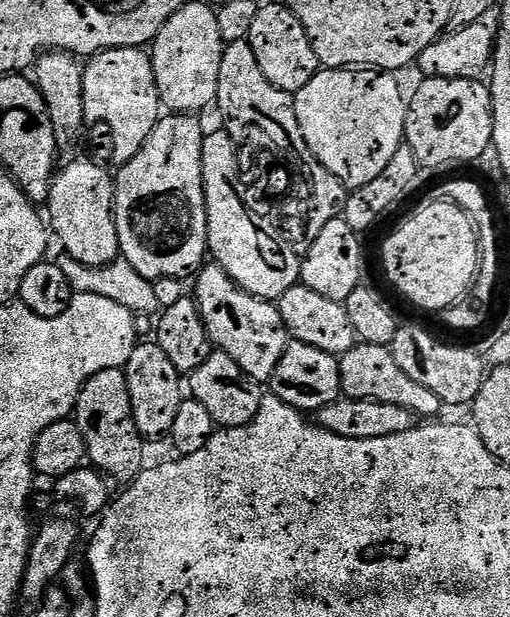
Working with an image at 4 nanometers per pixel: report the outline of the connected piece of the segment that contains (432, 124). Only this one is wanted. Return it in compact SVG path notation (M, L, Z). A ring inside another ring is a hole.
M425 78L408 99L405 115L405 142L426 171L440 166L461 166L473 162L493 145L493 105L489 87L475 78Z

